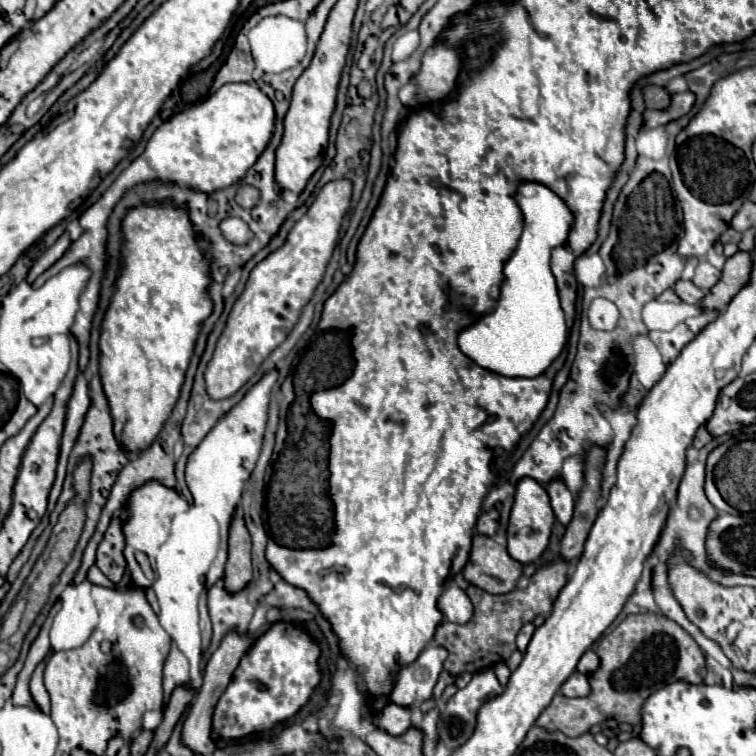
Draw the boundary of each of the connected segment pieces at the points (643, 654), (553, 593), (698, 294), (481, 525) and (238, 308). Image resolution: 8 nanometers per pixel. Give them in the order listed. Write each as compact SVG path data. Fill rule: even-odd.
M654 612L628 616L600 640L596 654L600 656L600 668L590 676L590 696L566 698L556 694L550 706L538 716L536 726L546 730L560 730L570 738L576 738L588 732L594 724L606 720L636 726L640 724L642 704L658 688L678 680L686 680L688 684L702 684L706 676L706 658L690 634L676 622Z
M560 560L554 562L546 568L540 568L528 582L528 586L524 590L514 590L510 594L502 594L502 596L492 596L476 586L470 586L466 590L466 594L470 594L472 604L474 604L474 616L466 626L458 626L458 624L450 624L444 622L434 636L434 644L444 646L450 654L446 660L446 670L452 676L458 676L460 672L476 672L476 670L484 670L484 668L492 668L498 662L506 662L512 654L512 650L516 650L516 634L518 630L532 622L538 614L548 616L552 612L554 600L558 598L560 590L566 584L566 570L568 570L568 562Z
M688 280L676 282L674 290L676 290L676 294L678 294L686 304L700 304L700 302L704 300L704 296L706 296L704 290L700 290L696 284L692 284L692 282L688 282Z
M490 510L488 514L482 514L480 518L478 518L478 524L476 524L476 530L480 532L480 534L484 534L484 536L494 536L496 532L498 532L498 528L500 528L500 516L498 516L498 512L496 510Z
M340 178L324 184L314 204L288 232L286 242L278 250L268 254L262 262L258 262L250 272L246 288L232 306L226 328L216 342L214 356L208 362L204 374L210 398L222 400L240 390L242 384L256 374L258 366L268 358L268 354L286 340L288 332L298 322L302 308L312 298L316 286L324 276L326 264L338 242L342 218L350 208L350 200L350 180Z

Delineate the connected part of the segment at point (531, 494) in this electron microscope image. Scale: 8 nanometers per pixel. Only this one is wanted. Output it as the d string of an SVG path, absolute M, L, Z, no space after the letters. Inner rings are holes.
M522 478L516 486L516 496L514 496L512 512L510 512L510 522L508 522L508 528L506 528L510 556L514 560L522 562L522 564L538 560L540 554L548 546L552 524L554 524L554 512L550 508L550 498L548 498L546 488L532 478Z

